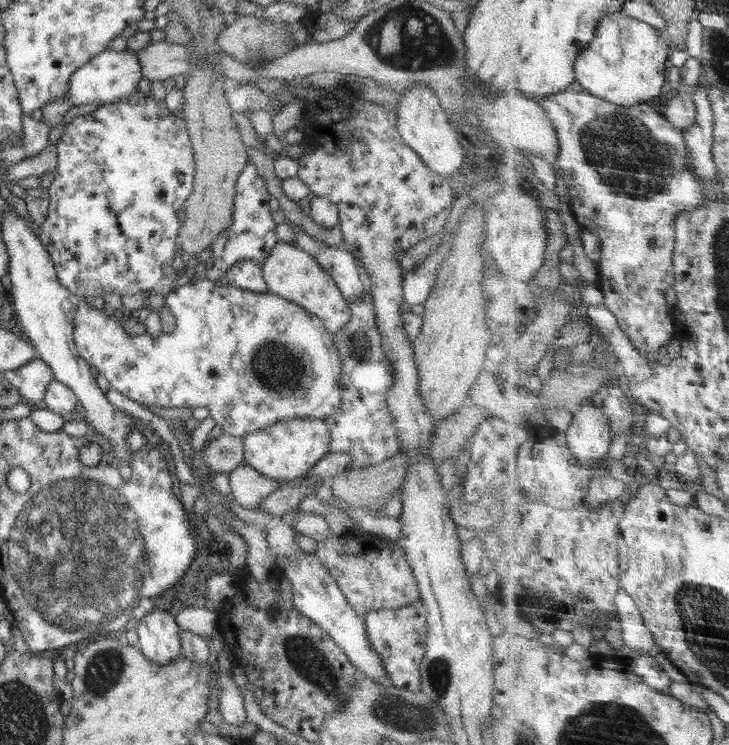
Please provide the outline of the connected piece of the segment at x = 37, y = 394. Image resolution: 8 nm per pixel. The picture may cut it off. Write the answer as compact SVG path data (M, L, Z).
M38 353L24 366L4 373L6 379L20 391L22 398L34 403L44 398L47 386L55 380L52 369L38 356Z

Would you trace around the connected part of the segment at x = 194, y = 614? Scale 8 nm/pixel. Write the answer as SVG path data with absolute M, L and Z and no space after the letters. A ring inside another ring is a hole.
M184 607L176 614L176 623L182 631L188 630L201 637L212 637L221 640L217 629L219 612L204 608Z

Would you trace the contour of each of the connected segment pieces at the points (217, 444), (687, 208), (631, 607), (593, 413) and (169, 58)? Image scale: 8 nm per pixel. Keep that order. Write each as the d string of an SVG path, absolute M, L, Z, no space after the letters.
M222 433L206 443L202 450L204 464L213 472L230 474L237 466L245 464L242 437Z
M568 89L558 94L552 94L552 97L538 99L544 106L545 112L555 122L556 129L559 131L561 141L560 158L558 165L564 171L564 179L570 192L570 206L574 217L581 228L589 228L595 231L595 234L602 239L603 253L602 260L598 263L599 278L597 281L600 290L604 292L606 306L618 317L621 327L630 335L636 348L642 354L654 355L658 357L660 348L664 348L672 338L674 338L674 318L670 317L668 302L666 301L666 292L670 288L675 288L677 274L675 268L675 253L677 250L677 229L678 220L684 213L692 212L702 208L710 197L708 197L708 187L699 179L698 173L692 164L692 151L688 147L684 130L677 128L670 122L665 114L661 112L657 102L646 102L639 106L628 107L609 102L607 99L599 98L590 91L576 92Z
M620 590L618 594L616 618L622 622L622 628L624 628L622 630L625 642L624 653L663 656L665 649L655 639L654 633L646 626L638 603L626 590Z
M590 402L574 411L572 423L567 430L568 442L580 466L596 469L596 466L610 454L610 446L615 431L612 422L596 406Z
M153 42L134 53L142 65L142 76L150 81L165 81L178 74L189 74L196 68L190 51L177 43Z

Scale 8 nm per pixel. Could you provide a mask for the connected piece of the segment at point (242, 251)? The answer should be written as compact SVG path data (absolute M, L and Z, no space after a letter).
M248 163L243 172L238 176L236 182L236 194L234 196L234 210L232 210L232 224L221 233L212 248L212 268L202 270L201 273L208 280L219 282L225 276L228 269L238 261L252 259L264 264L268 258L268 253L277 244L278 239L275 234L276 224L270 216L268 202L271 199L265 181L258 175L257 169Z

